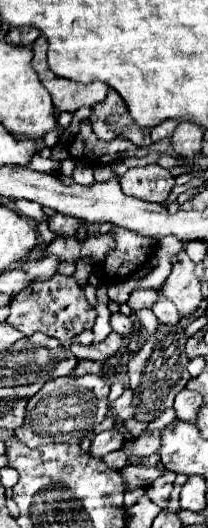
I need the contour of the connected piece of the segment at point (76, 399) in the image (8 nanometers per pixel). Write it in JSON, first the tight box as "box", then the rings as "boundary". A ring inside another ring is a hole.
{"box":[17,376,109,446],"boundary":[[[63,376],[49,380],[33,398],[29,398],[25,424],[17,428],[17,438],[25,446],[43,446],[51,442],[69,440],[75,432],[91,432],[97,424],[103,422],[107,416],[107,396],[109,396],[109,384],[101,376]]]}

